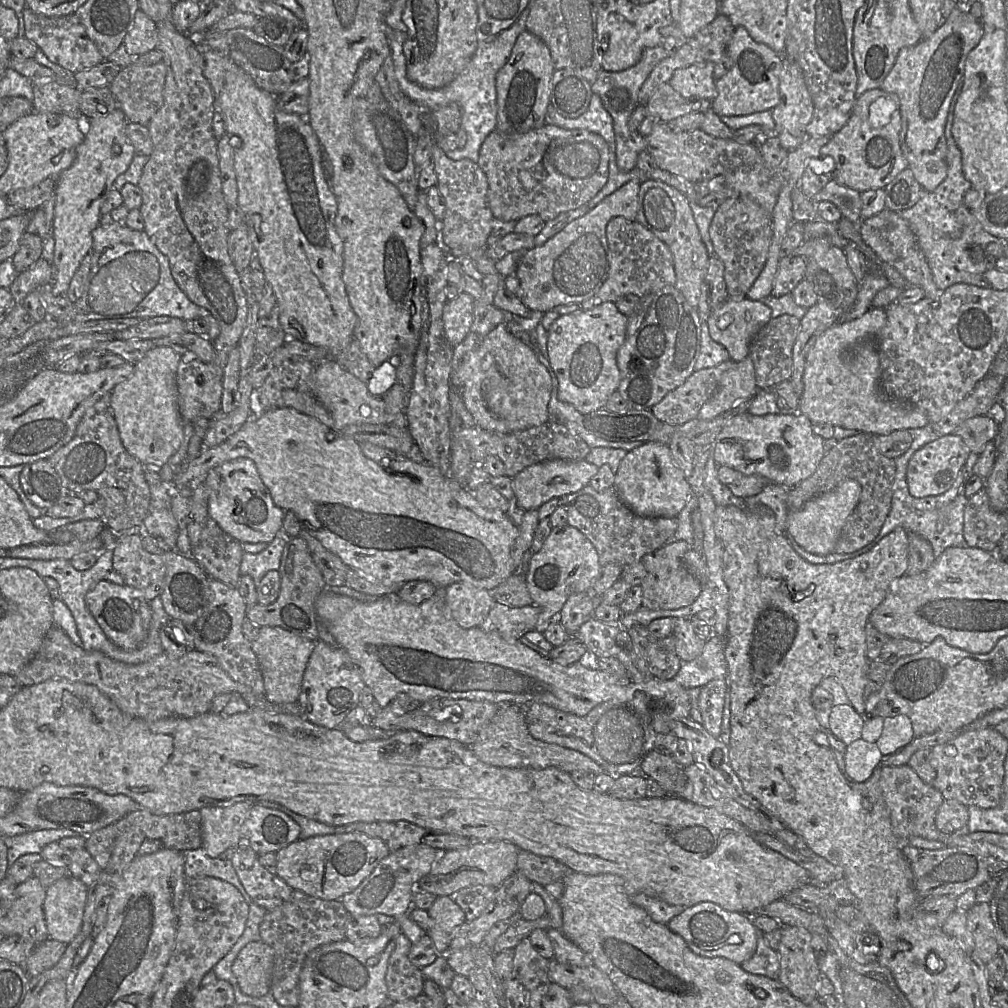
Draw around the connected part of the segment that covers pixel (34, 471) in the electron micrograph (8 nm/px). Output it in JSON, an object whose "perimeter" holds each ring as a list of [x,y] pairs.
{"perimeter":[[[47,459],[24,465],[20,484],[27,499],[42,511],[58,504],[70,494]]]}

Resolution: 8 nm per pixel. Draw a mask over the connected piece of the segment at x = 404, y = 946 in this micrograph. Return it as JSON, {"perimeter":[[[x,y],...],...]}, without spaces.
{"perimeter":[[[400,928],[385,974],[388,999],[393,1002],[405,1001],[423,994],[424,977],[421,969],[409,960],[411,945]]]}

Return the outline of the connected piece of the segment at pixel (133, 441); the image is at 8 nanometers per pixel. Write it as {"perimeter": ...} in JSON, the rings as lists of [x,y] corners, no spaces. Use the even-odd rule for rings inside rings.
{"perimeter":[[[155,346],[135,363],[132,374],[111,390],[110,404],[122,446],[146,468],[159,469],[183,440],[183,420],[178,410],[176,369],[178,353]]]}

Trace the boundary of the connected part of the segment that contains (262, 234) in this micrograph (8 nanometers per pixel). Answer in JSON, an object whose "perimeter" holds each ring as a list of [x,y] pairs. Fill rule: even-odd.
{"perimeter":[[[235,64],[225,73],[225,82],[218,97],[213,102],[214,112],[220,112],[225,134],[240,139],[240,145],[234,149],[233,167],[238,188],[236,207],[243,215],[243,222],[247,228],[248,238],[252,244],[254,255],[257,258],[260,270],[263,272],[266,284],[273,291],[276,298],[276,306],[279,309],[279,323],[288,338],[295,338],[306,343],[324,348],[329,357],[337,359],[351,340],[357,323],[357,316],[351,307],[345,284],[342,280],[343,268],[343,242],[334,227],[337,213],[337,201],[325,178],[322,167],[322,147],[312,127],[305,116],[287,113],[278,106],[277,96],[260,89],[253,79]]]}

